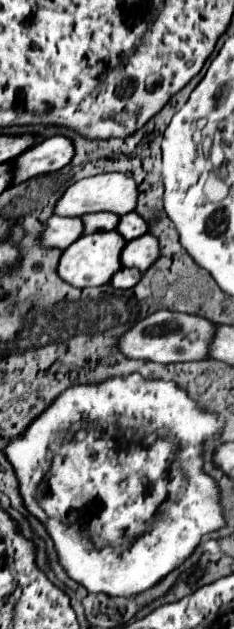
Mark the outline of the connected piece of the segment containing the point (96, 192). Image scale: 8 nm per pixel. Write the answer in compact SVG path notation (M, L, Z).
M98 174L90 176L78 182L68 184L64 194L56 200L54 204L54 214L56 216L80 216L80 214L90 214L90 212L112 212L112 214L128 214L136 208L136 182L128 178L126 174Z

